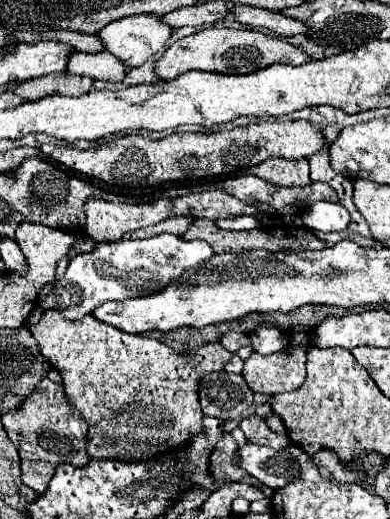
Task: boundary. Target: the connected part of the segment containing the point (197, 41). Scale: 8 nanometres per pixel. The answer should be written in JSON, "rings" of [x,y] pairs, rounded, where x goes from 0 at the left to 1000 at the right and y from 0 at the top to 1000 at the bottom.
{"rings":[[[533,54],[451,77],[405,116],[400,139],[415,154],[446,154],[487,135],[528,135],[528,139],[564,139],[564,143],[641,143],[651,135],[672,135],[697,123],[769,127],[785,119],[800,119],[800,112],[785,100],[708,69],[687,69],[651,58]]]}

